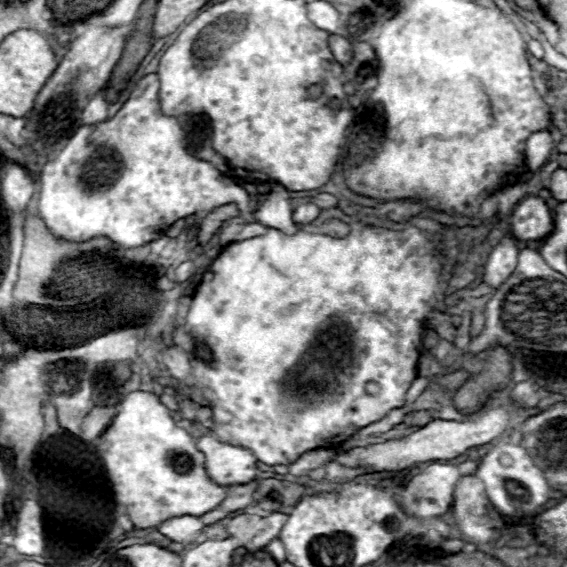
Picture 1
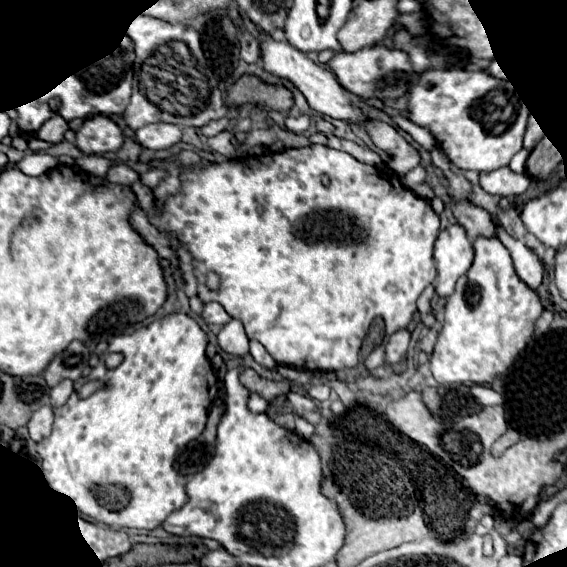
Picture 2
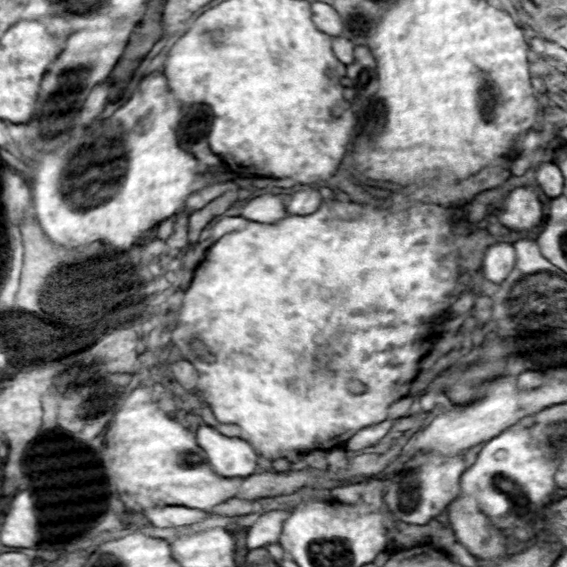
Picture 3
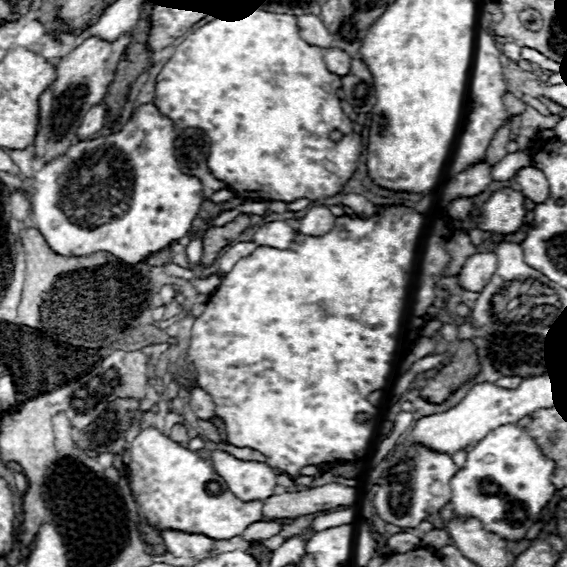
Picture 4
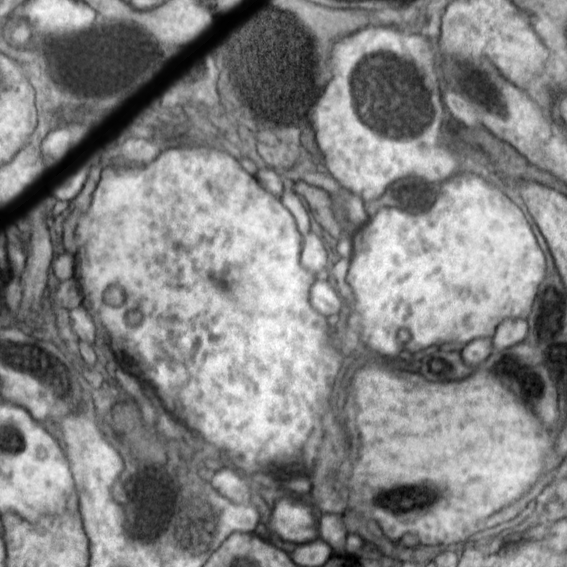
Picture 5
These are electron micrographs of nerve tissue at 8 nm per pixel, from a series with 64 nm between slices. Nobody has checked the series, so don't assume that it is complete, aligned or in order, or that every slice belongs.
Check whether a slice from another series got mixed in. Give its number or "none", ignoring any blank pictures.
none

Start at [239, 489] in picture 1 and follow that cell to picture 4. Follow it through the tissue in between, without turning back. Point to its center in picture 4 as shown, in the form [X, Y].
[286, 505]

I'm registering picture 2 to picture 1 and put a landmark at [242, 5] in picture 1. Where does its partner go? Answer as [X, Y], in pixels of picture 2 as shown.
[69, 489]

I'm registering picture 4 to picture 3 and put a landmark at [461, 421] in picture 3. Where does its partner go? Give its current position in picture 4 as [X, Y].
[444, 426]

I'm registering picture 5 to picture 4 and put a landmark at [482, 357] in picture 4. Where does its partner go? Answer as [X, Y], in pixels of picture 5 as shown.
[146, 471]

